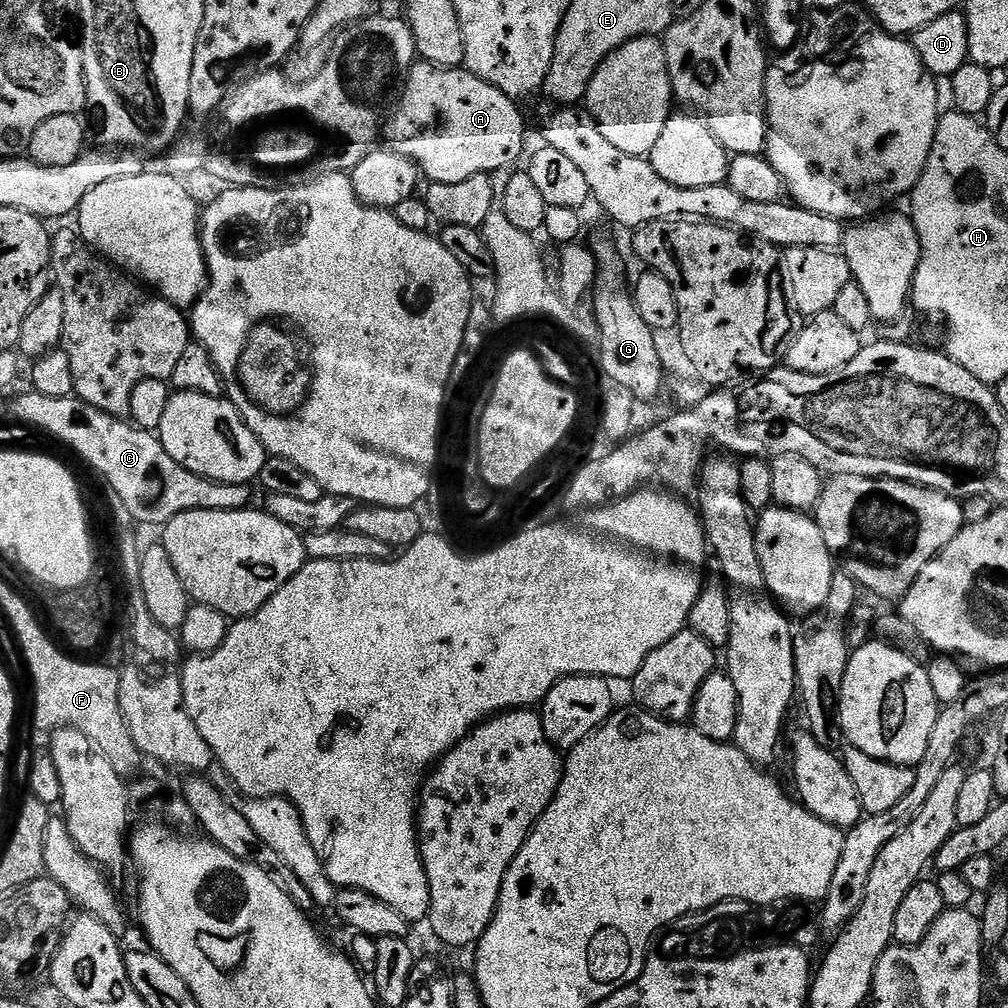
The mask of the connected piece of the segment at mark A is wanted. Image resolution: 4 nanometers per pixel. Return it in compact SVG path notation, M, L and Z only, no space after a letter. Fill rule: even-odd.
M423 62L413 64L406 73L406 79L404 93L392 117L389 120L387 117L382 132L385 137L388 135L387 143L410 157L431 183L463 182L474 174L497 174L503 168L511 169L511 164L523 154L524 116L516 109L517 101L490 86L490 82L463 67L437 68Z

